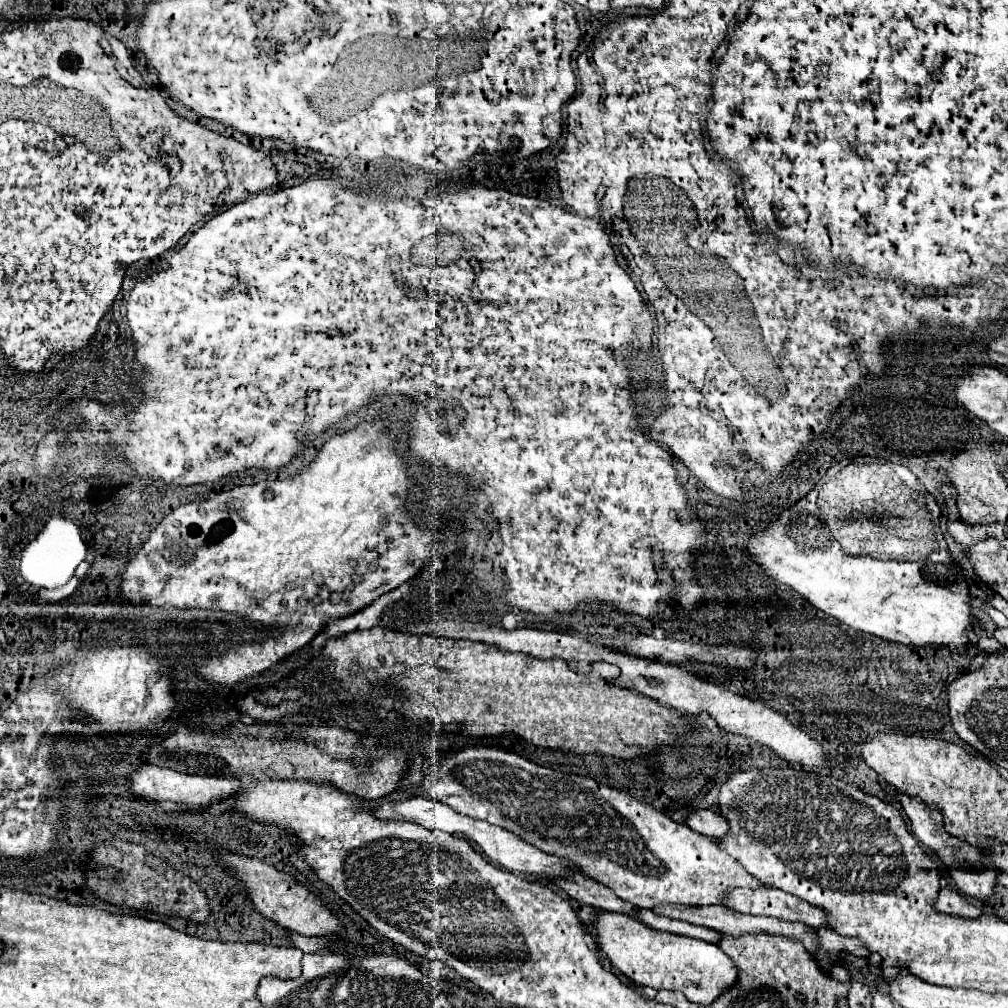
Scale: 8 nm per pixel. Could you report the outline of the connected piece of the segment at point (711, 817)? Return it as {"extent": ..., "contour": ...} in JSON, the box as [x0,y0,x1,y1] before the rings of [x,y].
{"extent":[686,810,730,840],"contour":[[[698,810],[698,812],[694,812],[694,814],[688,816],[686,824],[692,830],[696,830],[698,834],[710,836],[714,840],[720,840],[730,830],[728,820],[724,816],[720,816],[718,812],[714,812],[714,810]]]}

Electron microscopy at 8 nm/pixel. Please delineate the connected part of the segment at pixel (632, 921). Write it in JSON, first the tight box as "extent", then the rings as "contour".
{"extent":[598,912,738,1006],"contour":[[[600,912],[598,938],[608,960],[636,984],[656,990],[678,990],[686,994],[690,1002],[704,1006],[716,1002],[722,994],[726,994],[726,990],[736,984],[738,968],[716,944],[654,930],[638,918],[618,912]]]}

